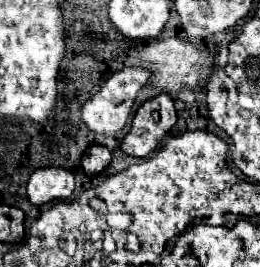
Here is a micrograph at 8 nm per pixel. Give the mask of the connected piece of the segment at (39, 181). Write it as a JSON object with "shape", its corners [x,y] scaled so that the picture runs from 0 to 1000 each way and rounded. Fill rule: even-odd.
{"shape":[[[246,625],[138,633],[108,670],[108,745],[169,768],[208,745],[262,745],[285,715],[285,655]]]}

